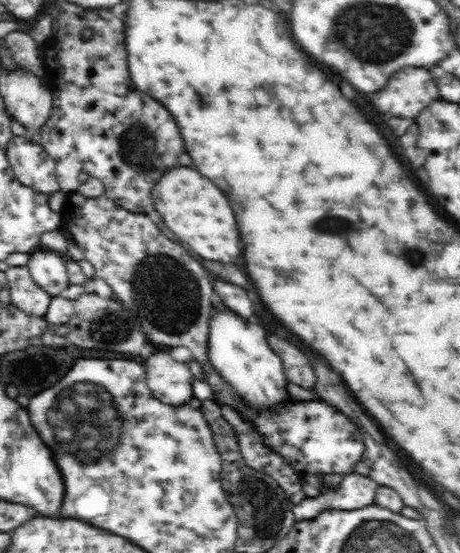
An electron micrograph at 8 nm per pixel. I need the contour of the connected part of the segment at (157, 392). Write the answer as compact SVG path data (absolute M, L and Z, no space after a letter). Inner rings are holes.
M160 347L154 352L146 364L147 387L160 402L180 405L192 400L192 384L195 376L188 364L176 361L167 350Z

